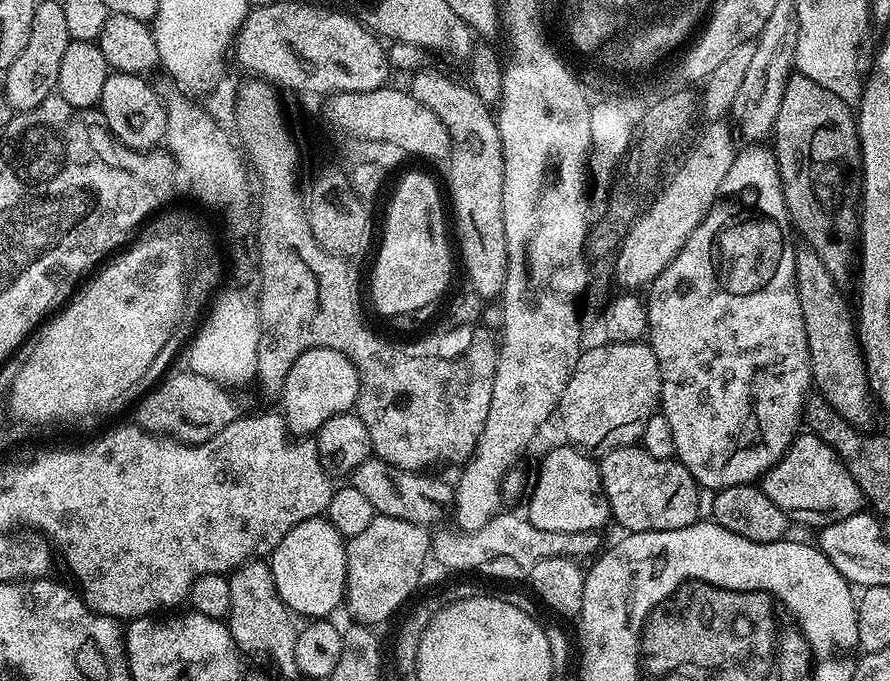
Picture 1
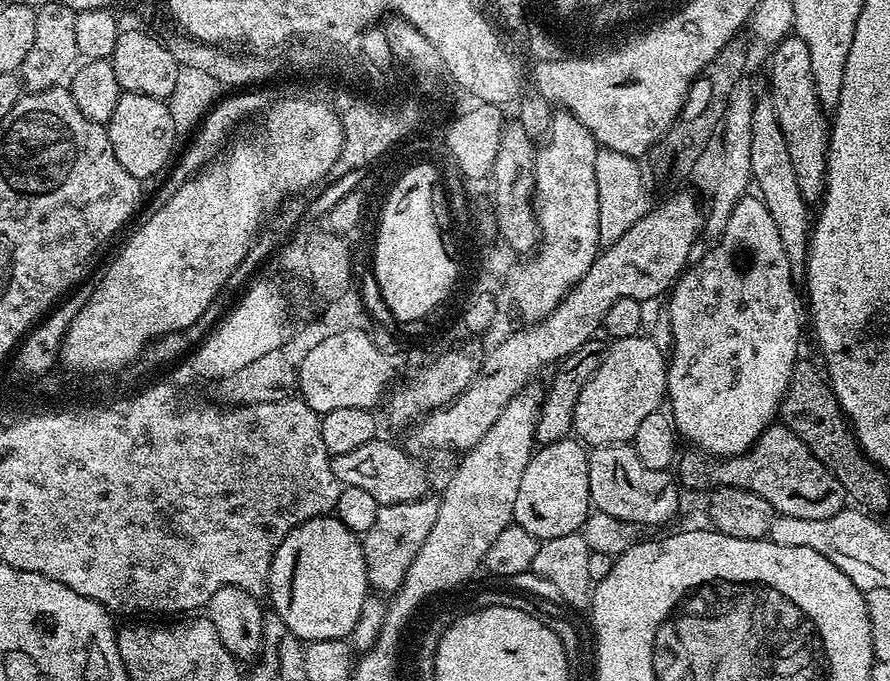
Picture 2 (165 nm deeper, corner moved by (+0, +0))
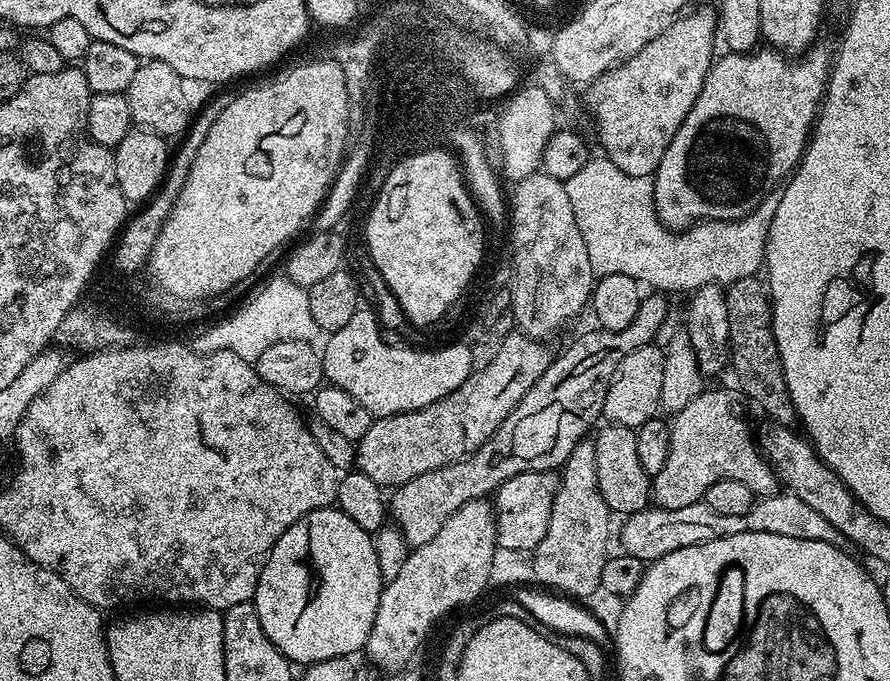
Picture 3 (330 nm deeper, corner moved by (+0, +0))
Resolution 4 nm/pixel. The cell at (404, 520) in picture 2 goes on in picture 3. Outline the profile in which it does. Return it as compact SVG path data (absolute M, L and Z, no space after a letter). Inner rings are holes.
M657 292L648 295L641 299L638 314L626 329L606 331L593 328L594 330L582 333L561 355L559 353L534 387L525 394L522 402L518 402L518 406L506 418L506 422L502 422L502 426L494 430L494 434L481 448L450 466L442 466L438 470L418 474L418 478L410 478L410 482L399 485L391 493L393 494L390 496L391 519L396 527L402 530L406 542L412 548L420 548L426 542L430 542L430 538L434 538L434 534L442 530L446 518L450 518L450 514L466 506L466 502L491 497L496 489L510 478L527 472L553 471L563 467L566 458L573 453L574 446L580 444L589 435L588 430L594 422L599 421L603 413L606 390L609 388L618 362L626 354L655 341L654 336L661 328L668 312L667 297Z

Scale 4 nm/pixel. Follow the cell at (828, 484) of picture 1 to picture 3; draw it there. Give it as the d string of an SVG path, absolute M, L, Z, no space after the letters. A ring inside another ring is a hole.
M709 387L698 393L692 402L687 403L679 413L671 417L670 455L667 456L662 470L658 470L658 474L651 477L650 480L650 500L655 507L679 510L682 506L701 503L706 490L710 486L714 486L714 482L722 482L723 480L743 482L756 498L772 496L778 491L776 471L760 451L754 432L752 436L751 430L748 429L743 403L745 404L745 401L739 391L733 390L731 392L728 388L710 389Z

